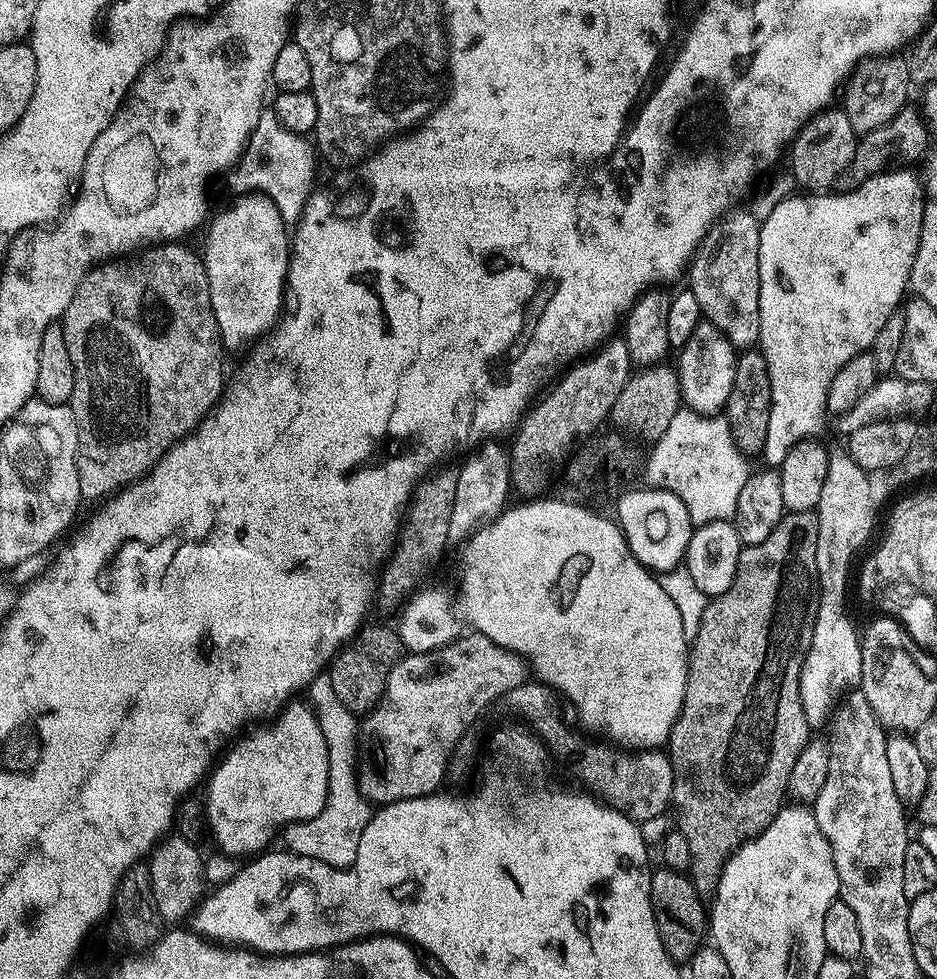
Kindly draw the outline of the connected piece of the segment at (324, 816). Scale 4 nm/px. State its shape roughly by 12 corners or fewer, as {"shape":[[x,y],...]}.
{"shape":[[328,675],[316,699],[328,798],[283,831],[289,852],[351,868],[370,815],[356,781],[358,716]]}

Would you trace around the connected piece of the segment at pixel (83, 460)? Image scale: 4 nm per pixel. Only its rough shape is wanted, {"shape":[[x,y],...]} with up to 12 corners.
{"shape":[[203,259],[97,264],[62,323],[85,501],[220,403]]}

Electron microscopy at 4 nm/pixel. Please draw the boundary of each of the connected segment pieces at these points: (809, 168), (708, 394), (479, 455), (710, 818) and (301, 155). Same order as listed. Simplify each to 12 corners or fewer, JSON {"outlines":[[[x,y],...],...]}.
{"outlines":[[[836,106],[790,145],[801,189],[831,189],[854,158],[858,133]],[[709,322],[679,349],[683,403],[727,409],[737,349]],[[484,442],[458,468],[450,537],[504,511],[512,461]],[[818,518],[745,544],[668,736],[687,875],[785,807],[809,742]],[[271,111],[231,169],[236,194],[263,194],[296,222],[316,176],[307,135]]]}

